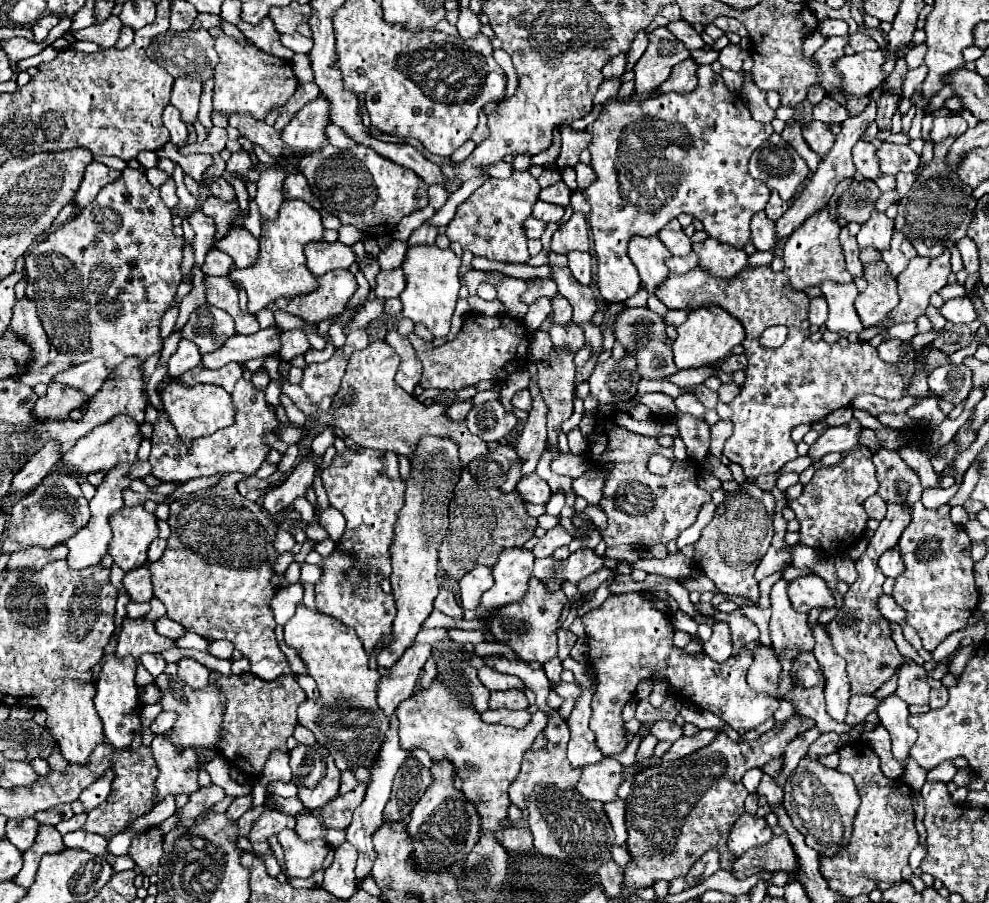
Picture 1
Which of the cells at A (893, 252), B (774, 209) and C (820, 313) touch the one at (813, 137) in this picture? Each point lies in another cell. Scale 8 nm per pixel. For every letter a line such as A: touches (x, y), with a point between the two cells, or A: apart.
A: apart
B: apart
C: apart

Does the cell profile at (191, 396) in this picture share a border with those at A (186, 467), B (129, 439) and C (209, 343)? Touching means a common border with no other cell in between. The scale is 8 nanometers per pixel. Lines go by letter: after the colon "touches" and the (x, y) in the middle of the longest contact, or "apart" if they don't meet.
A: touches (213, 432)
B: apart
C: apart

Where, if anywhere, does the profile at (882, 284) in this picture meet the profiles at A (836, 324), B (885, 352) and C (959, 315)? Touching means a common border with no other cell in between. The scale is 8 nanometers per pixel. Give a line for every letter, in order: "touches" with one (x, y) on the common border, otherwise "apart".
A: touches (857, 312)
B: apart
C: apart

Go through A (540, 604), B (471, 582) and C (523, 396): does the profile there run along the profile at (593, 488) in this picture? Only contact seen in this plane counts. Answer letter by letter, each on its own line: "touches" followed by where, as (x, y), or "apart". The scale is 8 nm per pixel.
A: apart
B: apart
C: apart

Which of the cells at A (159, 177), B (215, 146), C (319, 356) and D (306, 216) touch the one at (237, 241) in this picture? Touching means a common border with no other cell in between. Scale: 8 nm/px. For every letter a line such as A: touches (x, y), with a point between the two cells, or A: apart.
A: apart
B: apart
C: apart
D: touches (255, 262)

